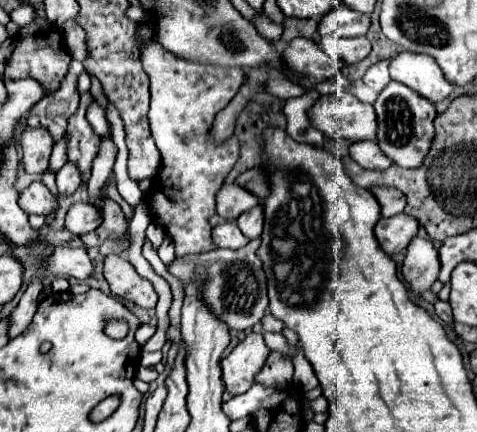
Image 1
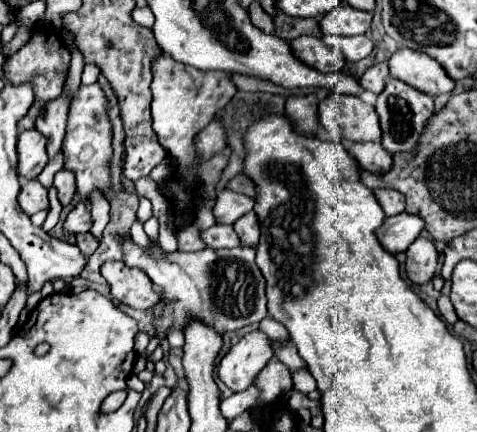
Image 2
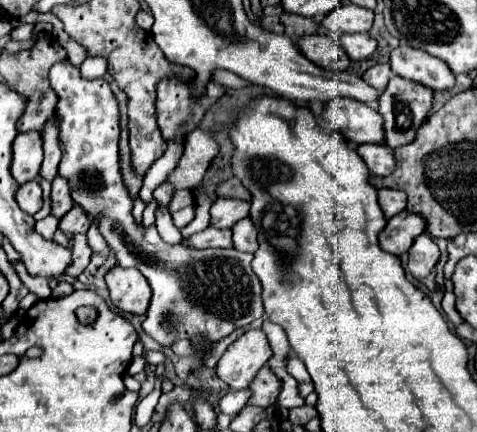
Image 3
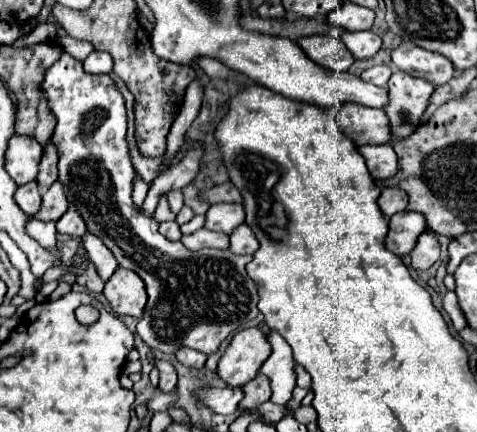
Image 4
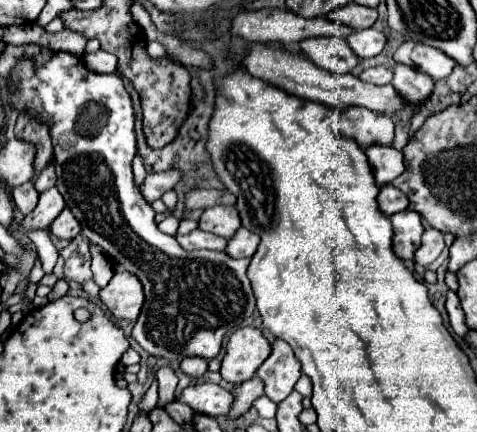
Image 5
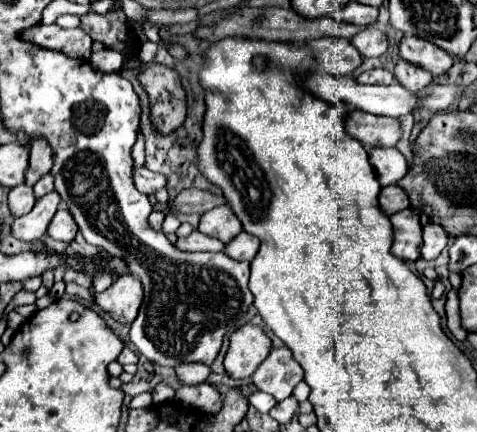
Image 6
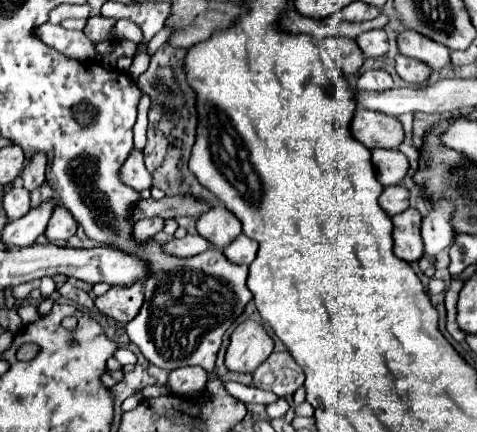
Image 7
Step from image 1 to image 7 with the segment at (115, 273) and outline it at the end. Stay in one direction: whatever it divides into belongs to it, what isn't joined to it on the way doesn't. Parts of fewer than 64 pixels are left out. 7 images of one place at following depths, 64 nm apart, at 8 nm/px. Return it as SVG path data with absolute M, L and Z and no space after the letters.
M132 284L132 288L110 288L106 294L96 298L96 308L100 314L128 324L144 302L142 284Z

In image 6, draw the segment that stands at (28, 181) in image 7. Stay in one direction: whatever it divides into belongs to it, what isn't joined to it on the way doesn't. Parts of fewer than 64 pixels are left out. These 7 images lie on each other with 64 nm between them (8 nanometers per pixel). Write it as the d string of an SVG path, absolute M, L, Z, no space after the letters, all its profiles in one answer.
M36 140L36 144L30 146L30 164L24 176L24 184L34 186L44 174L48 174L52 168L52 150L48 148L46 140Z

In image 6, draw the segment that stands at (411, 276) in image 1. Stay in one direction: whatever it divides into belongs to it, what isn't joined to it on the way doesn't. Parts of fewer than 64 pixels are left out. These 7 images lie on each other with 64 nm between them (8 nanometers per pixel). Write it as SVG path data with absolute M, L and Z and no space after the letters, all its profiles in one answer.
M434 222L424 224L422 236L424 236L424 248L422 248L424 260L434 260L448 244L448 232L444 230L444 226L434 224Z

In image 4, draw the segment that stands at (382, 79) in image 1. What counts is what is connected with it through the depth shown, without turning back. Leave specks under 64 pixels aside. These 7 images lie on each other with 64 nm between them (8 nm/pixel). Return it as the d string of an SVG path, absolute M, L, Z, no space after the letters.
M372 66L372 68L368 68L368 70L364 70L360 74L362 80L372 82L376 86L386 86L388 80L390 80L390 76L392 76L392 68L390 66Z

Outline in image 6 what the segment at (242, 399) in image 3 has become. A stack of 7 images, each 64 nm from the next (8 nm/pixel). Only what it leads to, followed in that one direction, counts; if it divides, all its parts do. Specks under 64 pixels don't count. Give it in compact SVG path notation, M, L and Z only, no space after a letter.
M206 382L200 386L182 386L180 390L176 390L174 400L180 404L188 404L198 412L218 412L222 402L220 394Z

